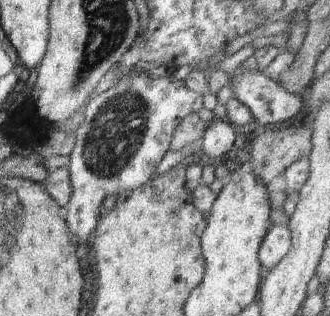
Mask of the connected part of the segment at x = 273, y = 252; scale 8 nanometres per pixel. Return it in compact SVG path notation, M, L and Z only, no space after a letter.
M271 225L259 248L259 261L265 273L273 269L290 250L291 230L288 226Z

